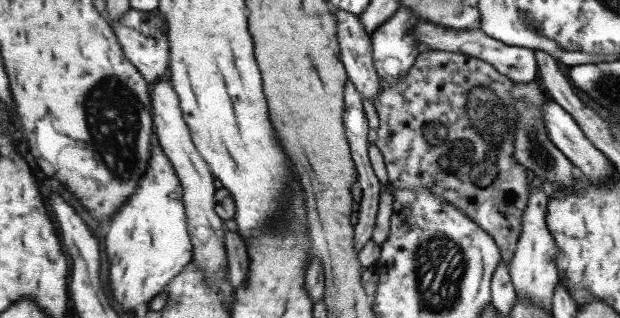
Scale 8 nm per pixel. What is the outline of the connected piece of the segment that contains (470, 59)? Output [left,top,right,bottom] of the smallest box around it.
[375,49,528,263]

